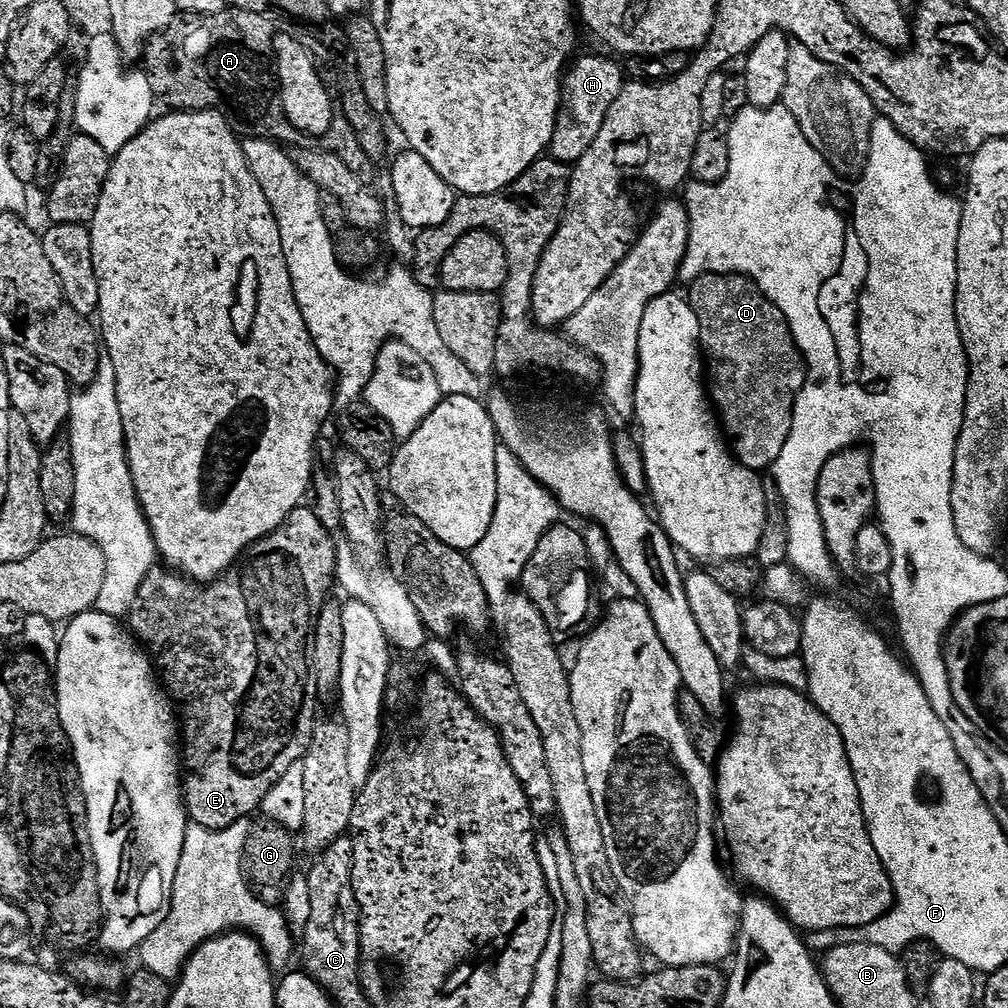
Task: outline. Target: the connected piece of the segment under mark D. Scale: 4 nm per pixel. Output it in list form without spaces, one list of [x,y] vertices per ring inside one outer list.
[[[707,272],[702,278],[691,281],[689,288],[692,289],[686,292],[686,299],[694,314],[698,314],[706,388],[722,435],[738,463],[752,472],[763,473],[778,462],[778,454],[782,454],[790,438],[796,399],[808,381],[804,356],[786,322],[786,314],[766,298],[764,291],[750,277]]]

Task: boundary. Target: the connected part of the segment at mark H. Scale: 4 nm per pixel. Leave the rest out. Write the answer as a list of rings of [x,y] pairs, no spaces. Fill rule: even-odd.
[[[584,56],[578,60],[567,69],[562,81],[562,111],[556,119],[550,145],[551,159],[569,166],[575,165],[582,154],[594,146],[594,138],[598,138],[606,114],[610,114],[610,106],[614,106],[614,98],[626,88],[624,72],[614,61],[604,56]]]

